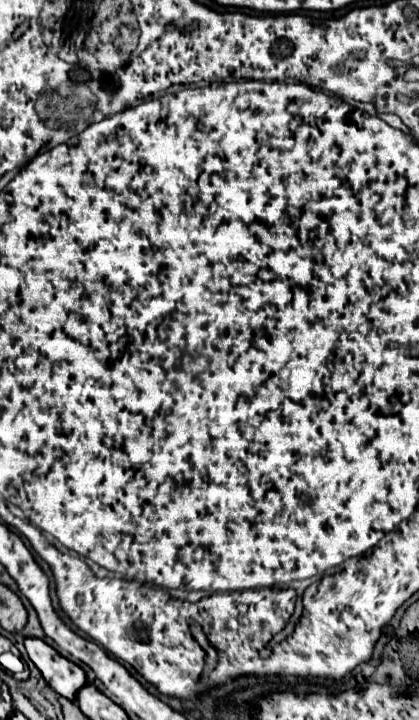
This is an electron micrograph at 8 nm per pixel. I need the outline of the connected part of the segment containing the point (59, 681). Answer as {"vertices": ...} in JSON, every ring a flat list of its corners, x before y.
{"vertices":[[25,638,25,648,31,662,41,670,47,684,67,700,75,700,79,688,87,684,81,666,63,658,53,646,39,638]]}

